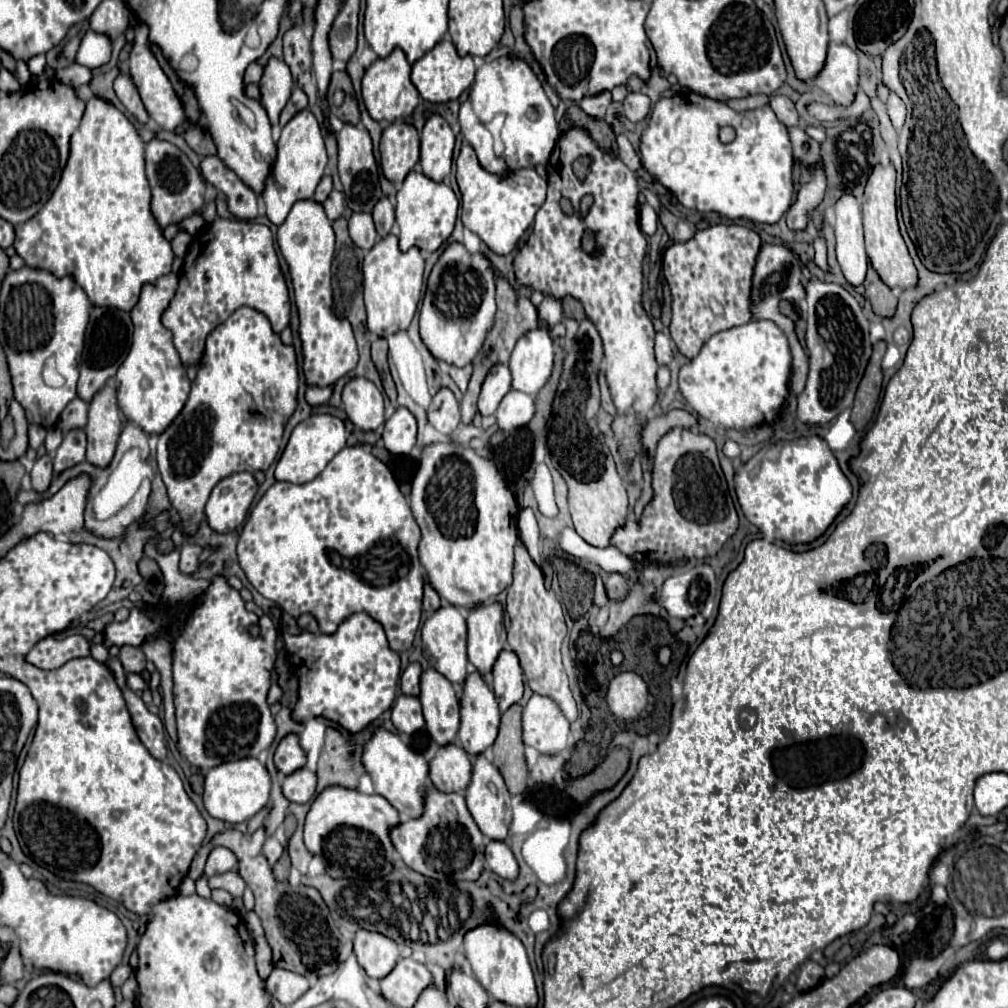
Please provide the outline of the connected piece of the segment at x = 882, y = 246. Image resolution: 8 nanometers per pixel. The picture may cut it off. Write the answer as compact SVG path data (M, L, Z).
M878 164L878 168L872 170L868 176L866 188L864 188L864 198L862 198L862 216L864 216L864 238L866 238L866 252L880 274L880 278L890 286L916 286L916 268L912 264L912 258L908 254L908 248L900 236L898 230L898 220L896 220L896 194L894 194L894 184L896 184L896 170L892 164Z

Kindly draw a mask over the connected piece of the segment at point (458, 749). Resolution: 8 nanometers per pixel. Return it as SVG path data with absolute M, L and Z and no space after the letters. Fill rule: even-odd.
M458 744L440 746L428 766L430 780L440 792L460 792L470 782L472 760L470 754Z

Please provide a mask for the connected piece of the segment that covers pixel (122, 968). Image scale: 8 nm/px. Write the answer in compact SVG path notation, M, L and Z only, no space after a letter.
M118 964L118 968L114 968L114 972L112 972L112 976L110 976L110 982L112 982L114 986L122 986L124 980L126 980L130 974L132 974L132 968L130 968L128 964Z

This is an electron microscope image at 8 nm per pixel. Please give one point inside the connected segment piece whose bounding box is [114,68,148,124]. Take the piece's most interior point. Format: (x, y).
(123, 86)

